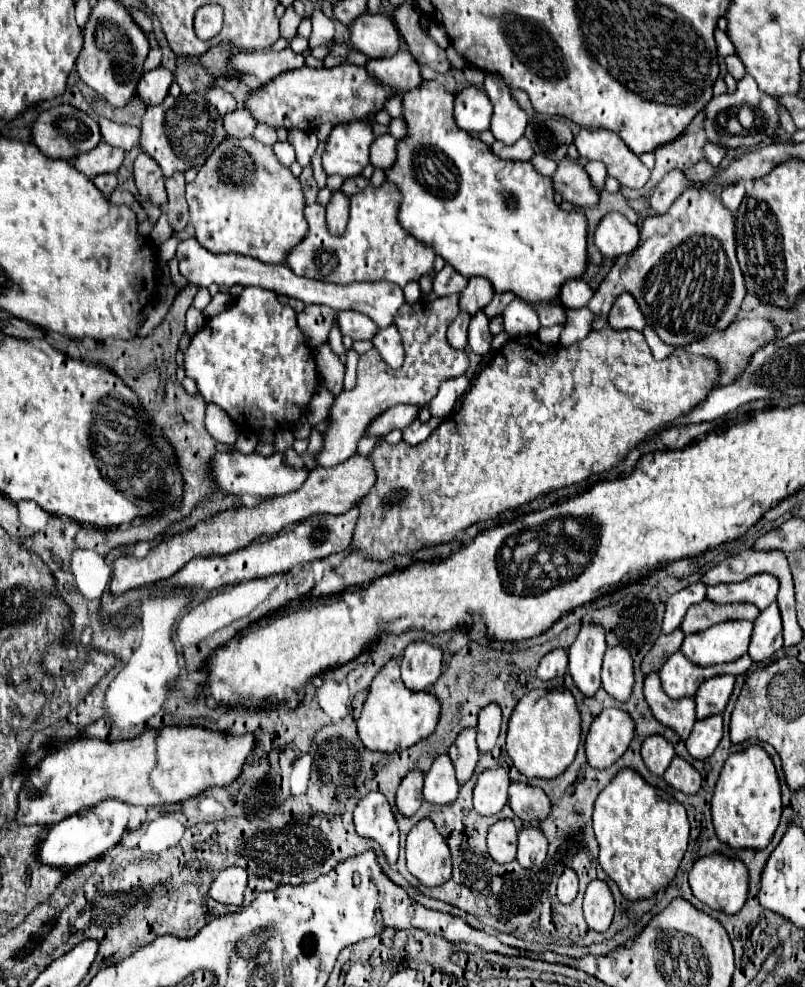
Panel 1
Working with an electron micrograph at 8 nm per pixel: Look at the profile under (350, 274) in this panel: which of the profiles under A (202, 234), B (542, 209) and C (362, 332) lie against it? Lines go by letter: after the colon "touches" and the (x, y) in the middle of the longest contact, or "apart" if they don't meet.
A: touches (303, 236)
B: touches (401, 225)
C: apart

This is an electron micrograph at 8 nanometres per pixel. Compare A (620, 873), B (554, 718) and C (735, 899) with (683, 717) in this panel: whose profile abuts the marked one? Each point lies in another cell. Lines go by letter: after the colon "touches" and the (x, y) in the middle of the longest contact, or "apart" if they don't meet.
A: apart
B: apart
C: apart

